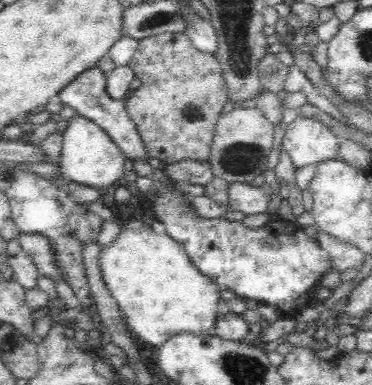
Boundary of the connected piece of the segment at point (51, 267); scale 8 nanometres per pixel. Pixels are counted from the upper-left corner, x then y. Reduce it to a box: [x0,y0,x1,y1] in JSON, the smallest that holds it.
[19,233,63,280]

